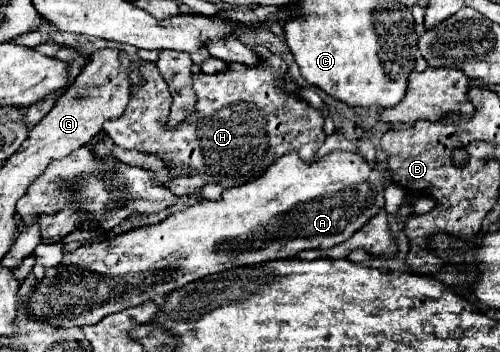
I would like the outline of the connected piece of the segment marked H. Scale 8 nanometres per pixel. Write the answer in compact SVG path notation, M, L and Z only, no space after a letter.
M255 46L253 50L263 56L263 64L255 68L229 64L223 74L209 76L199 72L193 76L197 110L175 130L165 128L171 106L169 88L157 66L153 62L143 62L141 76L145 82L135 86L135 92L131 92L131 100L123 116L103 124L103 132L107 132L121 148L151 152L163 158L173 176L173 182L167 184L167 188L179 196L207 184L233 188L253 182L275 160L289 152L297 152L303 162L313 162L315 152L325 142L323 114L301 98L283 96L273 78L277 72L275 66L285 66L285 62L265 46Z

